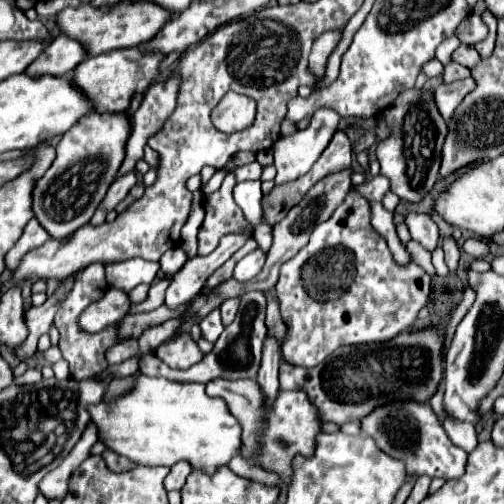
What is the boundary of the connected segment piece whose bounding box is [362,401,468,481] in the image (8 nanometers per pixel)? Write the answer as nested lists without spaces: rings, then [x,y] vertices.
[[[404,401],[402,409],[376,409],[372,415],[362,419],[362,431],[370,435],[384,453],[402,459],[408,475],[430,475],[432,479],[440,477],[448,481],[462,477],[466,471],[468,453],[448,439],[428,403]]]

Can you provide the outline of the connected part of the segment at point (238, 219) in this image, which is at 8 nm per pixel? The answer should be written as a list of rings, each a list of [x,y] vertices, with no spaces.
[[[228,173],[222,181],[222,187],[206,197],[206,217],[198,233],[200,255],[212,253],[220,237],[224,237],[228,231],[240,231],[240,227],[250,227],[240,207],[234,203],[232,189],[234,189],[234,173]]]

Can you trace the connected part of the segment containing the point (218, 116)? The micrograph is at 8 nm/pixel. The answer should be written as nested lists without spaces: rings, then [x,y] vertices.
[[[228,93],[212,111],[212,123],[220,131],[232,133],[232,131],[242,131],[244,127],[250,127],[254,115],[256,115],[256,101],[244,95]]]

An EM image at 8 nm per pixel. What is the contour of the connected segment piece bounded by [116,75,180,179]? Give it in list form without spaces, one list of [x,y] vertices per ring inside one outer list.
[[[168,75],[146,91],[142,105],[132,115],[132,135],[126,143],[126,157],[120,165],[120,171],[116,173],[116,179],[124,177],[134,169],[136,161],[144,157],[144,145],[148,143],[148,135],[156,133],[160,129],[160,123],[164,123],[164,119],[174,111],[178,83],[180,79],[176,75]]]

